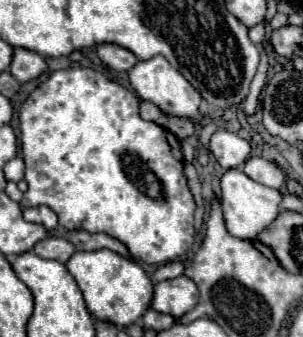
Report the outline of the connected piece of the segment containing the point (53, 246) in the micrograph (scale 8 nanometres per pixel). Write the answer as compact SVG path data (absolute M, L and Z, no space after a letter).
M48 237L40 243L36 243L36 247L34 247L36 255L40 255L44 259L54 259L60 263L66 263L74 255L74 251L76 251L74 245L62 237Z

